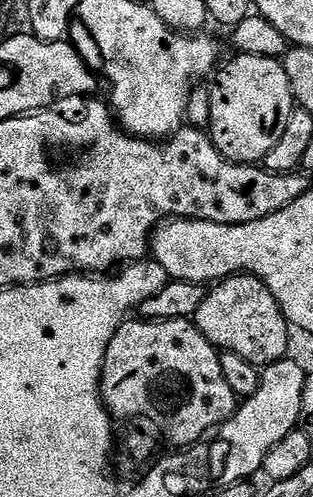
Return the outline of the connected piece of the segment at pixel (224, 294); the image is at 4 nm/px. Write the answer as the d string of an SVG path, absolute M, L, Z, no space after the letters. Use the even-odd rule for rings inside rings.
M241 272L215 283L205 293L194 321L202 336L217 350L242 356L242 360L250 360L255 366L266 367L289 353L290 327L282 308L263 280L253 275Z

